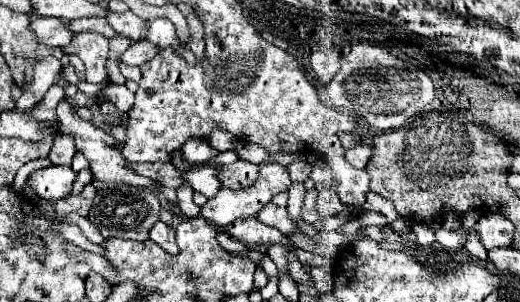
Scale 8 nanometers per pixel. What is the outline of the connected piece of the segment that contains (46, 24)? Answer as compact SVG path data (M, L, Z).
M56 17L32 19L32 31L36 35L36 41L44 41L46 45L54 47L66 47L76 37L76 33L68 27L68 21Z

